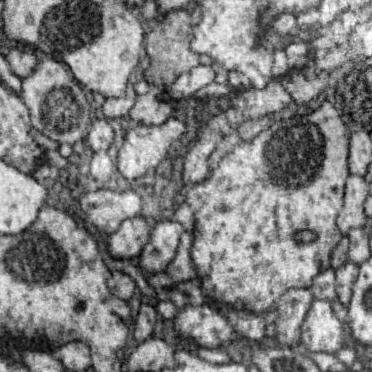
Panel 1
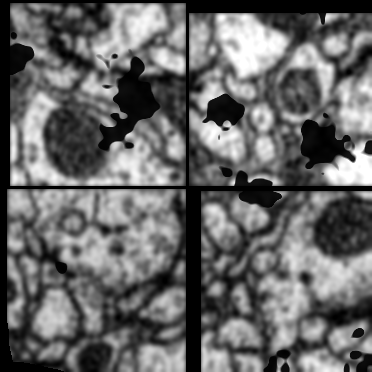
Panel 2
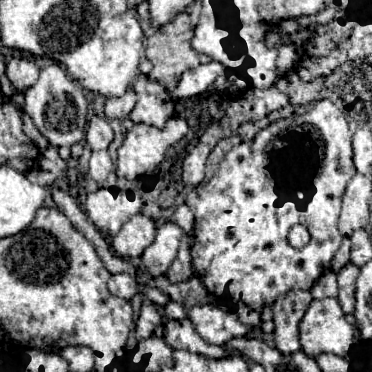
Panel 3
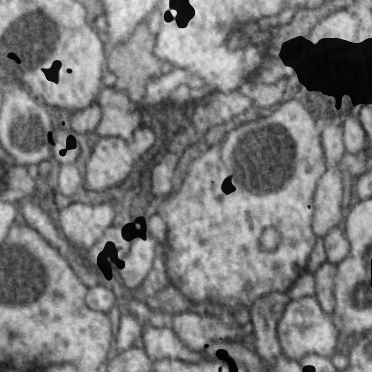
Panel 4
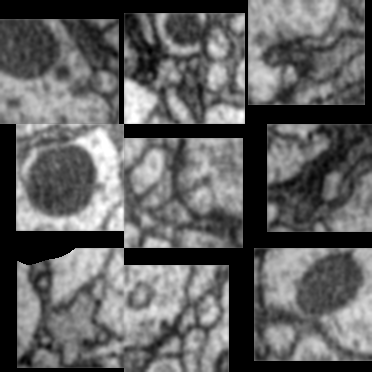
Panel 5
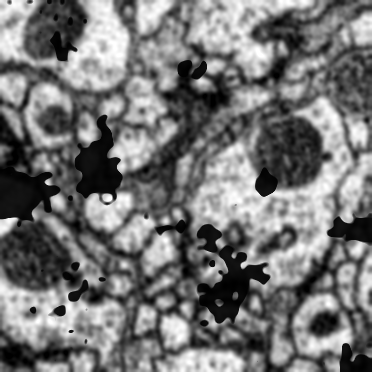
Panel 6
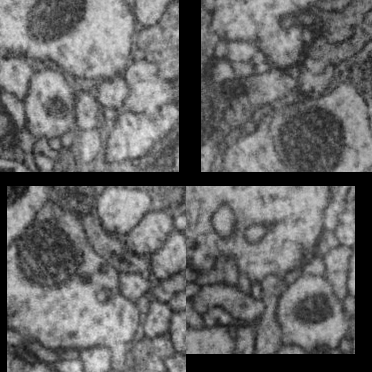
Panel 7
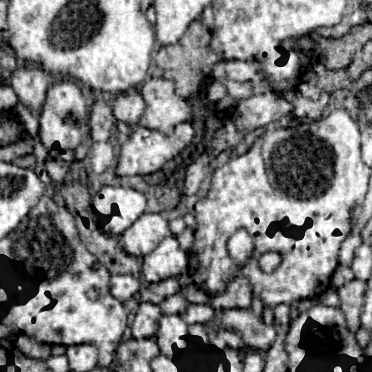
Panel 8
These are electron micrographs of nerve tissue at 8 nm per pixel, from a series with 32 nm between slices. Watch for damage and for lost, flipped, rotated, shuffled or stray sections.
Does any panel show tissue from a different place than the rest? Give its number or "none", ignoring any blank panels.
none

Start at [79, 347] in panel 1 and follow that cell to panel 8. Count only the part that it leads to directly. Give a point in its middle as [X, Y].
[83, 358]

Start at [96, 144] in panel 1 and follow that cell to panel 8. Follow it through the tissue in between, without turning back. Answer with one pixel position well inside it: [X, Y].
[101, 121]

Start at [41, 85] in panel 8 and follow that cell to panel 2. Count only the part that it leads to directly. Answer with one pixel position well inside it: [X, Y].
[334, 44]

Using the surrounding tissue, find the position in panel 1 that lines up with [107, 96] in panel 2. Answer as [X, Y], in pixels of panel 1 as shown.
[260, 112]

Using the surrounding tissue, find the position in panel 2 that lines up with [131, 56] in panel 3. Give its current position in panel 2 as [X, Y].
[225, 41]

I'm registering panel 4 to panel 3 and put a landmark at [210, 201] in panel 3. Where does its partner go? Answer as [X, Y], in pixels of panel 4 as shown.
[182, 209]

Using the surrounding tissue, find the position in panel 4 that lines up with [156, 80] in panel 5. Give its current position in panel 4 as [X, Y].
[9, 191]

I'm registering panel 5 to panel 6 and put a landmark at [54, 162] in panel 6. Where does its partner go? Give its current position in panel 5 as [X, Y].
[180, 71]

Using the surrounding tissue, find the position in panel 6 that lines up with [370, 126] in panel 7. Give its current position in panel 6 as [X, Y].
[347, 136]

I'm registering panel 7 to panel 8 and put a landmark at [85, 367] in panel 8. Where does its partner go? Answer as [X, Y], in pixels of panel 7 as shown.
[100, 369]

